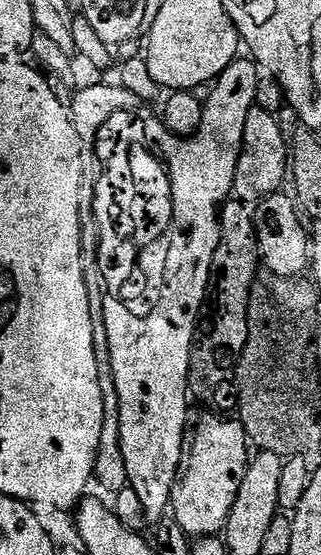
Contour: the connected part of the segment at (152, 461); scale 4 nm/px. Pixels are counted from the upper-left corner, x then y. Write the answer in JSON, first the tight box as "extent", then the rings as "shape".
{"extent":[106,59,260,523],"shape":[[[236,59],[229,67],[224,70],[219,77],[213,82],[212,88],[209,90],[210,98],[205,98],[202,106],[202,118],[200,119],[200,127],[194,133],[193,137],[180,138],[175,137],[164,126],[157,116],[145,118],[142,121],[143,131],[141,136],[144,138],[145,144],[160,158],[165,169],[170,174],[171,181],[171,199],[174,204],[173,224],[169,228],[168,236],[163,236],[155,242],[147,244],[140,252],[137,261],[137,270],[143,275],[148,283],[162,280],[162,298],[158,301],[158,306],[147,315],[143,321],[125,321],[122,317],[106,318],[107,331],[107,347],[110,352],[110,361],[112,367],[112,375],[114,380],[112,388],[118,396],[118,422],[120,423],[120,443],[122,444],[122,454],[124,455],[125,470],[128,473],[128,486],[136,493],[140,501],[140,505],[145,515],[145,520],[155,523],[161,520],[165,513],[169,510],[171,487],[174,485],[175,475],[178,472],[180,451],[183,447],[183,435],[186,433],[188,424],[188,408],[186,409],[185,401],[188,398],[188,386],[186,376],[190,370],[190,346],[194,344],[194,326],[198,324],[198,311],[202,308],[203,301],[206,300],[206,284],[210,278],[210,268],[212,267],[212,255],[216,255],[216,247],[220,243],[220,227],[218,219],[220,216],[220,206],[231,196],[234,188],[234,176],[236,175],[236,163],[238,156],[242,150],[242,140],[244,139],[244,123],[248,123],[248,115],[256,108],[254,100],[256,99],[256,87],[260,80],[260,69],[253,60]]]}

